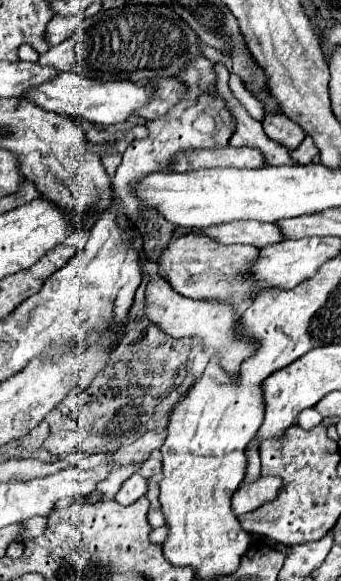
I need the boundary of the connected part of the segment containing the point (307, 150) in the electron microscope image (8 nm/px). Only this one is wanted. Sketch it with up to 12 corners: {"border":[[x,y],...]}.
{"border":[[311,136],[291,152],[299,164],[309,164],[319,150]]}

